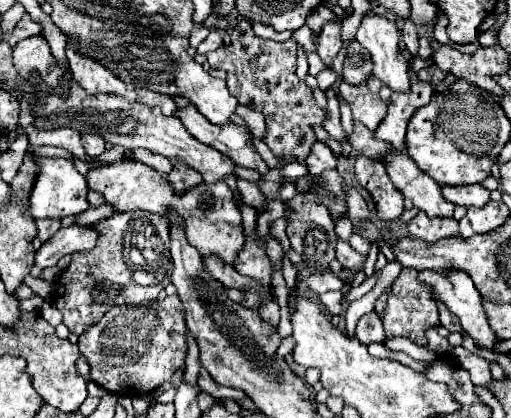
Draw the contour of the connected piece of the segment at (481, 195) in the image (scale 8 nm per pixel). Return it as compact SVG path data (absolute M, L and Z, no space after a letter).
M462 185L462 187L442 187L444 199L462 207L484 207L490 201L490 191L482 185Z

